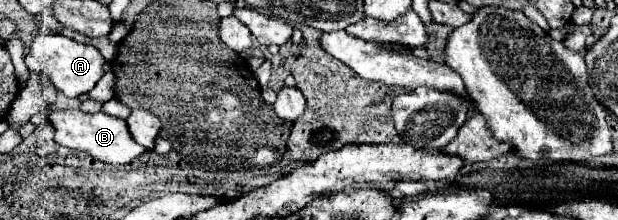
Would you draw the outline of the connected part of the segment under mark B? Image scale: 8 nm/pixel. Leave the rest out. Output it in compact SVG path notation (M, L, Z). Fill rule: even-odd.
M55 110L51 112L51 122L55 126L55 142L73 150L83 150L91 154L93 158L107 162L107 164L127 164L139 158L143 152L147 152L145 146L137 144L127 128L127 122L123 118L109 116L105 112L87 114L77 110Z

